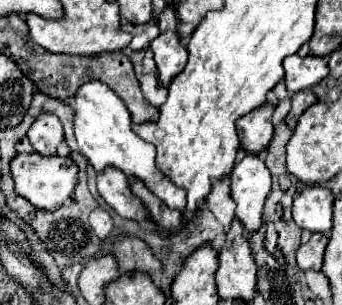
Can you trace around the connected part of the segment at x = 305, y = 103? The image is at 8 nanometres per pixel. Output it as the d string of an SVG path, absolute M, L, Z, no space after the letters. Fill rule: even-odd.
M301 90L301 92L293 94L293 96L291 96L291 110L289 110L289 114L285 116L285 124L293 130L295 124L297 124L297 118L301 116L301 112L303 112L305 108L309 108L311 104L315 104L315 102L317 102L317 98L315 98L313 90Z

